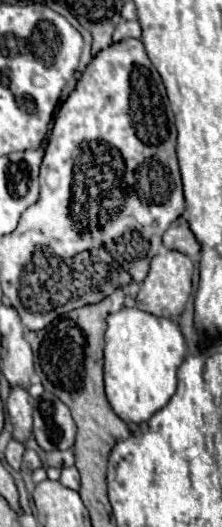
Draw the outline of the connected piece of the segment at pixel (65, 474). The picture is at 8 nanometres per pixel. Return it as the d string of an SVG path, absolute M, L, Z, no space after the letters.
M75 464L72 467L67 467L67 469L61 469L61 479L59 481L69 489L79 489L79 471Z

